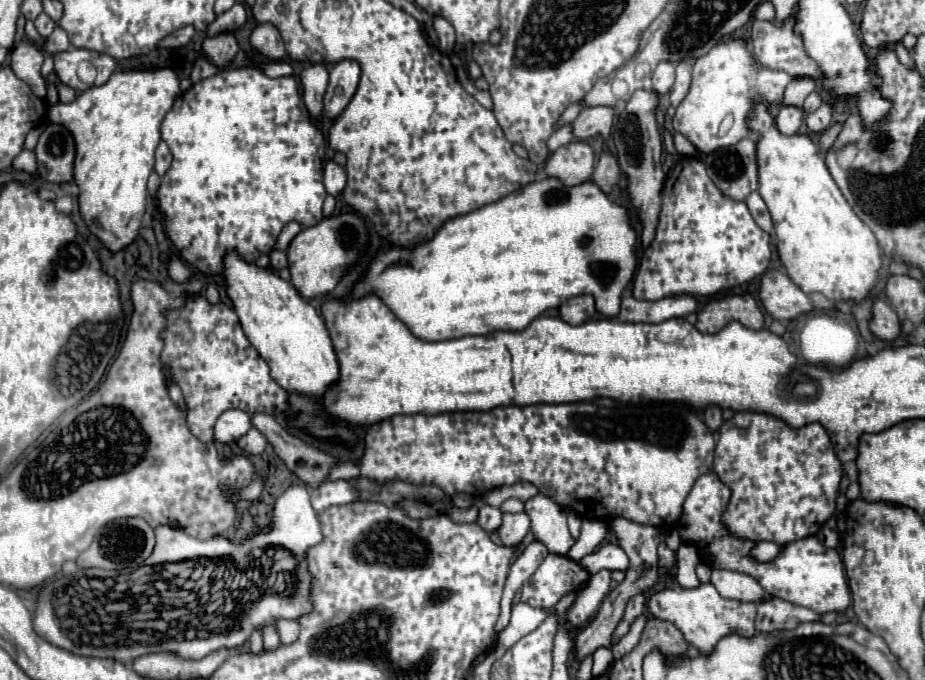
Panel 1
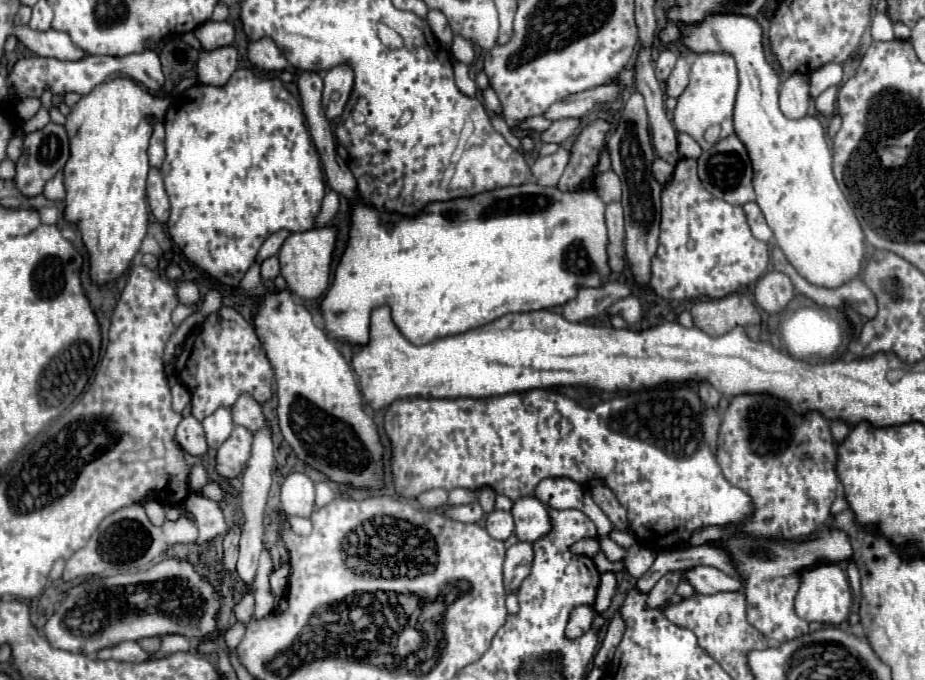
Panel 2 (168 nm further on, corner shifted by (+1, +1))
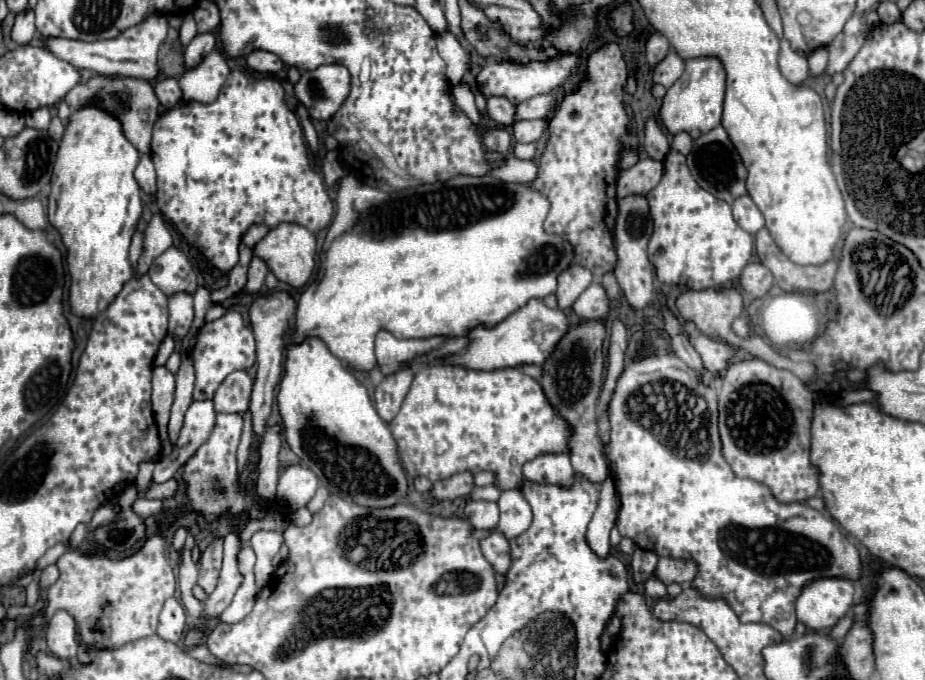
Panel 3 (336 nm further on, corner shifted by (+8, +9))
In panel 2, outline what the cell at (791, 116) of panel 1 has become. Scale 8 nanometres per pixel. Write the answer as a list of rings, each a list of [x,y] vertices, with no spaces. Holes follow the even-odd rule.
[[[791,75],[779,91],[779,107],[781,113],[789,119],[801,119],[809,109],[809,83],[805,75]]]

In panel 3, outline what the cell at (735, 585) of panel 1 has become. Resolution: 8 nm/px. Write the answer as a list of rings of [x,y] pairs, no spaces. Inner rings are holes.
[[[660,557],[654,569],[654,577],[660,579],[664,585],[670,583],[690,583],[696,577],[696,565],[684,559]]]

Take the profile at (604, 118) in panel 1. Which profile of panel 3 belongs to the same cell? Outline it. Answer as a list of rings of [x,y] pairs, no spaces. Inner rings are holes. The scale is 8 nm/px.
[[[536,119],[536,121],[516,121],[512,125],[512,135],[518,143],[534,143],[542,137],[546,131],[546,121]]]

